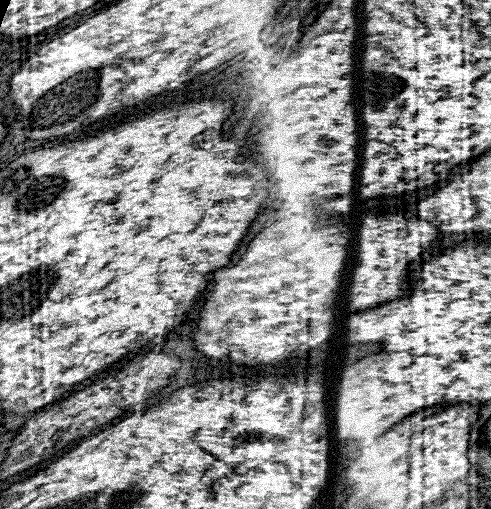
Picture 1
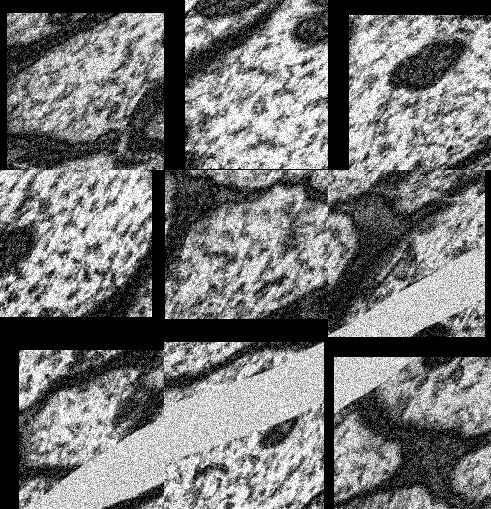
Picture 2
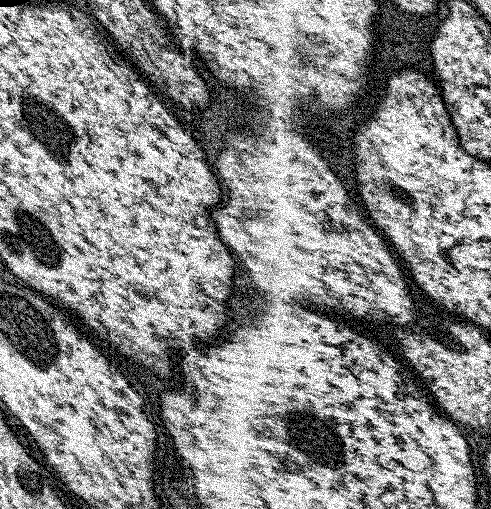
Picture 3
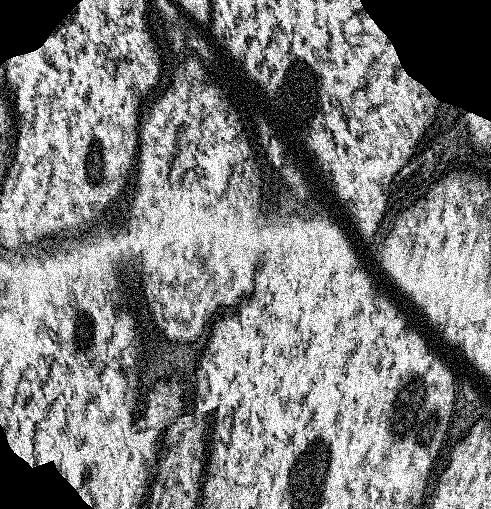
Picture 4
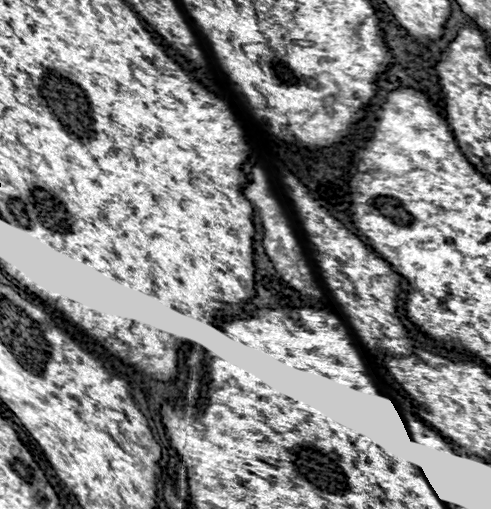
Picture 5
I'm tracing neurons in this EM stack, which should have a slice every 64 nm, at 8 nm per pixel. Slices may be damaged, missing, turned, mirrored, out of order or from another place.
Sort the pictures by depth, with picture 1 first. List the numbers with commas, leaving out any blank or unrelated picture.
1, 5, 4, 2, 3

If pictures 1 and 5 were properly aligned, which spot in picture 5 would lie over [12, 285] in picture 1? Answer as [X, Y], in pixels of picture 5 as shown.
[55, 115]

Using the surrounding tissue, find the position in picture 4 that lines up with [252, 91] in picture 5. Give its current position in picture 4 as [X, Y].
[118, 341]

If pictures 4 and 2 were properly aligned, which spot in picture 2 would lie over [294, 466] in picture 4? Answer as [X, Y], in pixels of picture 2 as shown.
[423, 83]

